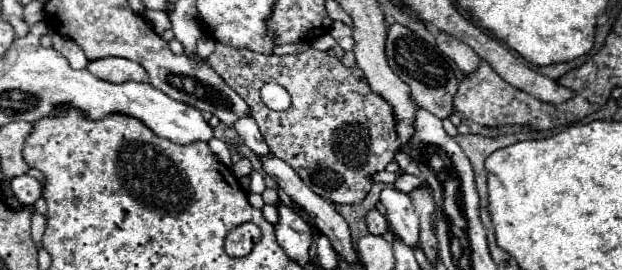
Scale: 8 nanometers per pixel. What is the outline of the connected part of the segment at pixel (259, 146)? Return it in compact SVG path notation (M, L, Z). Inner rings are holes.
M237 118L237 122L235 122L233 128L237 130L237 134L243 138L243 142L245 142L257 156L269 152L269 146L265 144L265 140L263 140L263 136L261 136L261 132L259 132L259 128L257 128L257 124L255 124L253 118Z

